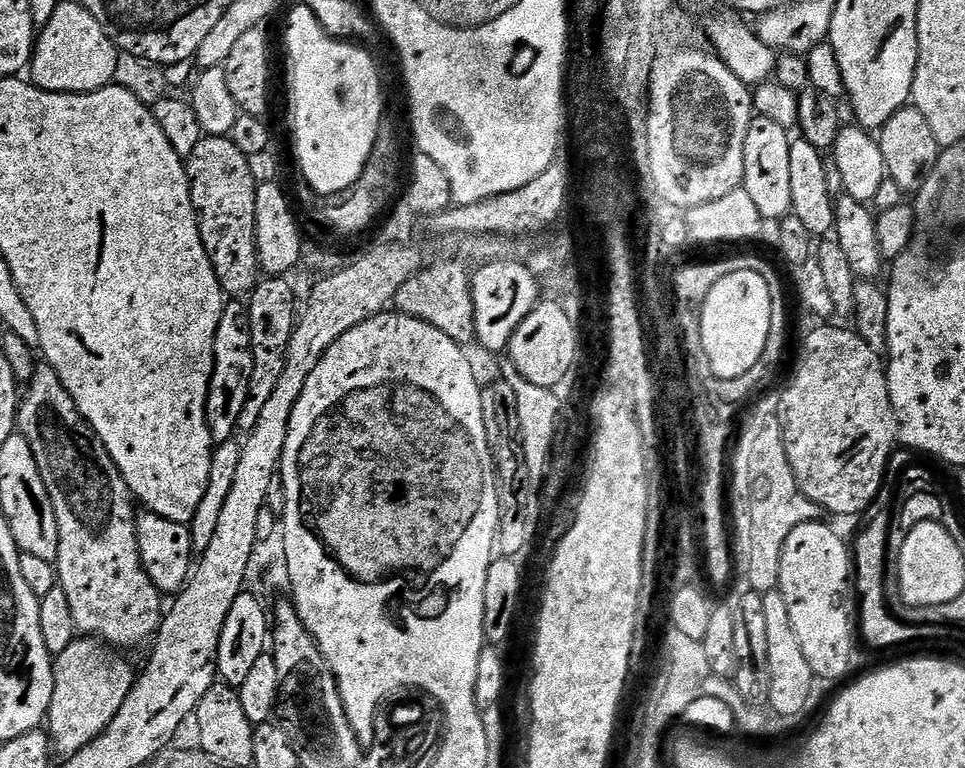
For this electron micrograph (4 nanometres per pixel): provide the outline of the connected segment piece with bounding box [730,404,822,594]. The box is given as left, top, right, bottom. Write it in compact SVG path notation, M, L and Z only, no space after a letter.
M760 404L753 410L748 429L741 434L740 445L737 448L735 445L730 460L730 520L734 525L734 556L739 567L740 564L744 567L747 587L761 594L779 589L782 550L794 526L820 520L822 516L821 508L806 498L798 486L786 454L784 425L777 409L772 408Z

